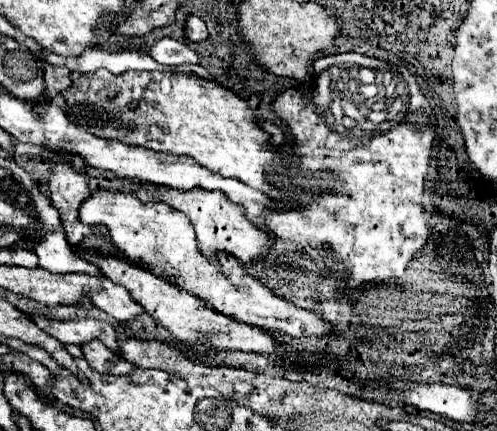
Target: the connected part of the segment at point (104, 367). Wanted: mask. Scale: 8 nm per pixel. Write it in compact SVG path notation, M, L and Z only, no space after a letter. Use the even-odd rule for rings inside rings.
M93 340L91 344L81 346L85 360L89 362L91 368L95 368L99 374L109 374L109 376L127 376L135 370L135 366L123 358L119 358L115 352L105 348L99 340Z

